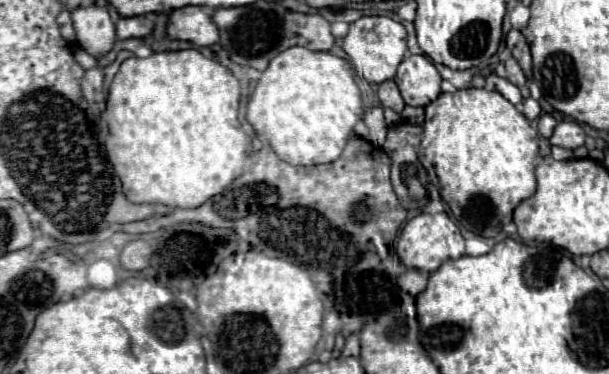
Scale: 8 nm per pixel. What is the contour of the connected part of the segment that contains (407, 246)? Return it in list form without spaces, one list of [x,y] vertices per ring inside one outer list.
[[[420,213],[414,219],[410,219],[402,229],[396,253],[406,267],[430,273],[436,271],[442,261],[458,259],[464,255],[464,237],[460,235],[460,229],[450,221],[446,213],[436,213],[436,215]]]

